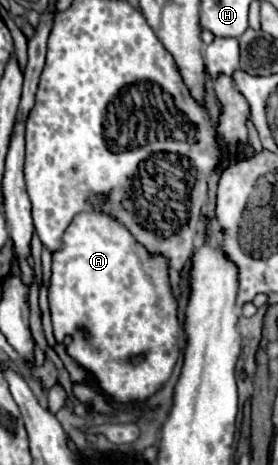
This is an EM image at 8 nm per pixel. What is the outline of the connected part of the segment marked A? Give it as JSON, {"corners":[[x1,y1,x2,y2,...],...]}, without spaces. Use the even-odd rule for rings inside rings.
{"corners":[[94,210,80,212,72,218,72,224,64,230,62,246,52,252,48,302,56,342,62,342,66,334,72,336,66,352,84,370,94,374,98,386,110,400,118,404,148,400,168,382,180,354,178,302,168,274,168,258,150,254,112,214],[138,354,144,356,142,362,132,364,130,358]]}

